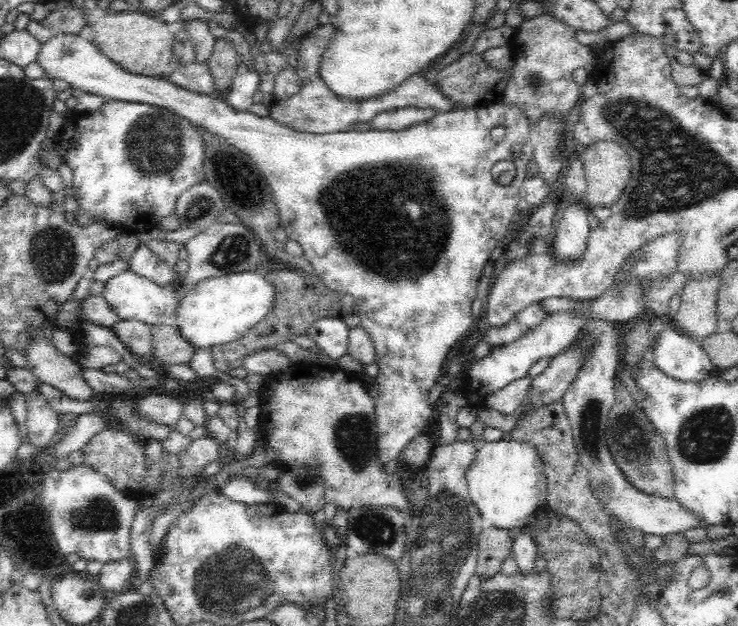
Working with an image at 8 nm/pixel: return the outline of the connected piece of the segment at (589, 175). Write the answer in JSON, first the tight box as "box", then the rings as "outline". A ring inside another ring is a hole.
{"box":[579,140,632,209],"outline":[[[600,140],[587,146],[579,158],[587,183],[586,205],[591,209],[602,206],[610,208],[616,202],[616,198],[624,192],[631,178],[632,165],[626,149],[613,140]]]}

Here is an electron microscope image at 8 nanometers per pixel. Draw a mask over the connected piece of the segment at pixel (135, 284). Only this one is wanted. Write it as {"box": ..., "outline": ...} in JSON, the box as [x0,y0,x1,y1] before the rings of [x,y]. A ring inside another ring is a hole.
{"box":[104,270,180,325],"outline":[[[128,270],[110,278],[104,286],[104,298],[108,301],[110,309],[116,313],[118,320],[137,320],[151,325],[174,324],[180,299],[177,283],[158,285],[153,280],[138,276],[135,272]]]}

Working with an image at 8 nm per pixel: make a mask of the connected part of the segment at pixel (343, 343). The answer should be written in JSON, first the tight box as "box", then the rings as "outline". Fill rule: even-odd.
{"box":[308,318,349,359],"outline":[[[321,318],[308,330],[308,338],[330,358],[339,359],[348,352],[349,328],[343,319]]]}

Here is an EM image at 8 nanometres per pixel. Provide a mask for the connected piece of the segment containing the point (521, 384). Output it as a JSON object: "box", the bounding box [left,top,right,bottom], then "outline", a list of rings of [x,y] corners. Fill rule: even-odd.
{"box":[483,376,534,416],"outline":[[[529,376],[510,382],[502,390],[498,390],[496,394],[488,396],[483,404],[504,416],[512,415],[527,400],[532,382],[534,379]]]}

